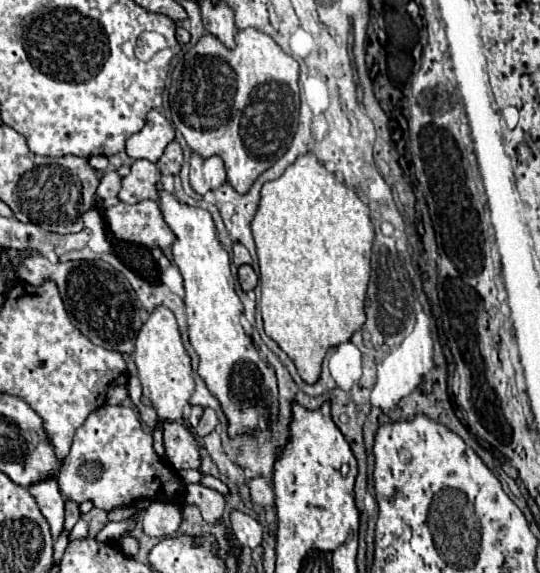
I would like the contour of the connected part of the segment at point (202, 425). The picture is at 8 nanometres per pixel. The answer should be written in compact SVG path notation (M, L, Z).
M207 407L205 413L203 413L203 417L199 419L199 425L195 427L195 433L197 433L199 437L205 437L205 435L209 435L209 433L217 427L217 423L219 423L219 419L217 419L215 411Z

